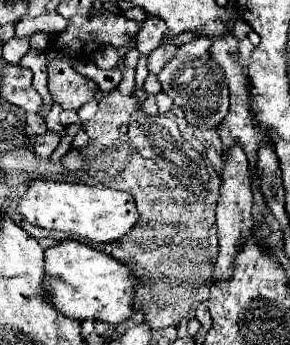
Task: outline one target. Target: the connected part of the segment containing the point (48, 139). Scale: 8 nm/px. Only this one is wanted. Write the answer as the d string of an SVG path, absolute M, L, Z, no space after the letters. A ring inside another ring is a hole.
M57 133L37 135L35 137L35 143L33 143L33 149L35 149L37 159L49 159L51 153L57 149L57 145L59 145L59 135Z

